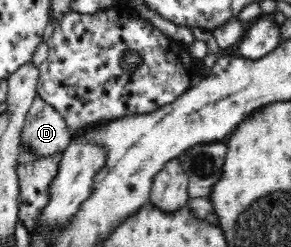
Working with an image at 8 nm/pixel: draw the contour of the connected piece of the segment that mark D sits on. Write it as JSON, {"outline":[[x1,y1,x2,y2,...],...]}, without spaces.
{"outline":[[39,95,35,97,21,133,21,143,25,151,33,153,33,157,52,157,62,154,72,141,72,132,59,112,43,101]]}

